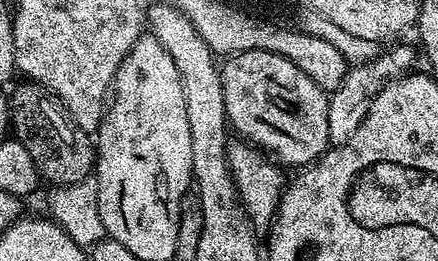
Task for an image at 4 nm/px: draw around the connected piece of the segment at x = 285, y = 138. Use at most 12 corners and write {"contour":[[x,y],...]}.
{"contour":[[239,51],[226,120],[296,169],[330,150],[328,94],[287,57]]}

